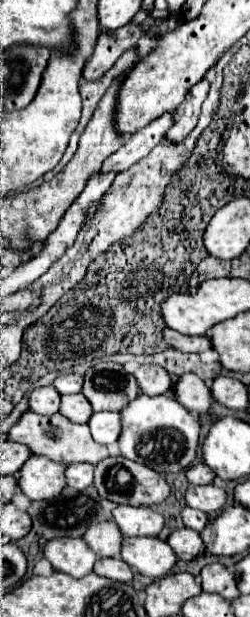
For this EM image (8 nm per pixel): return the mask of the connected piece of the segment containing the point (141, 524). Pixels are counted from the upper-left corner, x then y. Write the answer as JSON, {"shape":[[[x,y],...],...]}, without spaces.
{"shape":[[[119,505],[113,509],[113,521],[125,537],[157,537],[163,529],[163,517],[149,507]]]}

